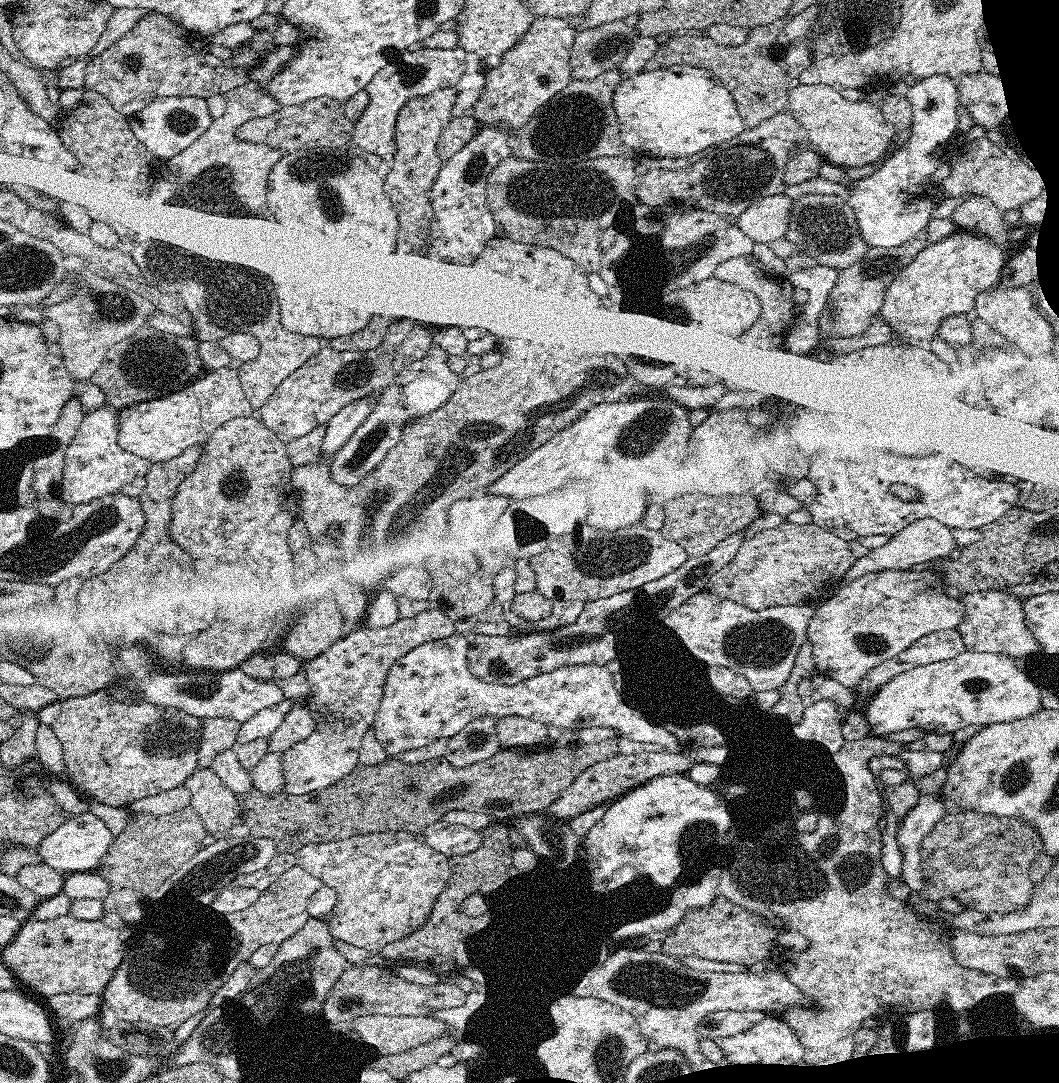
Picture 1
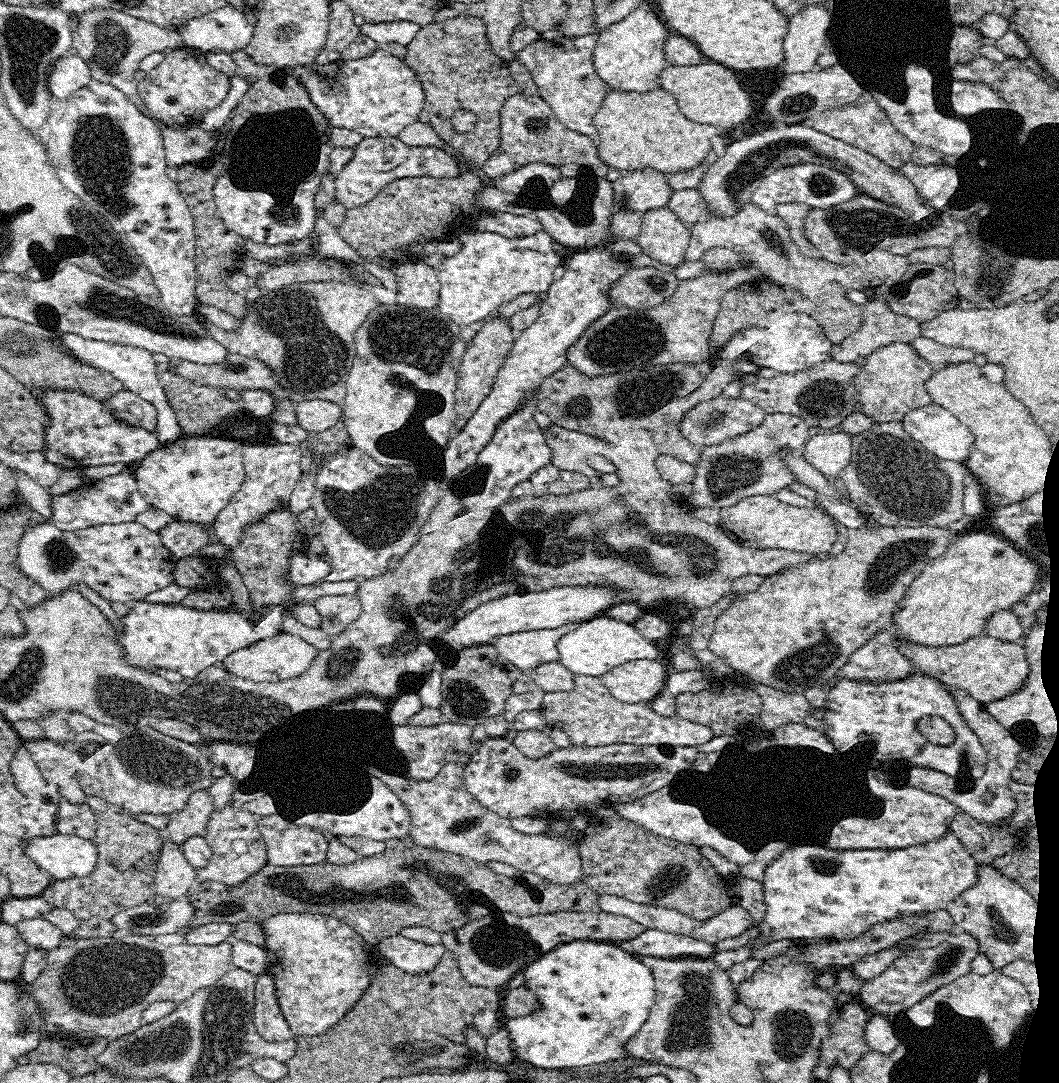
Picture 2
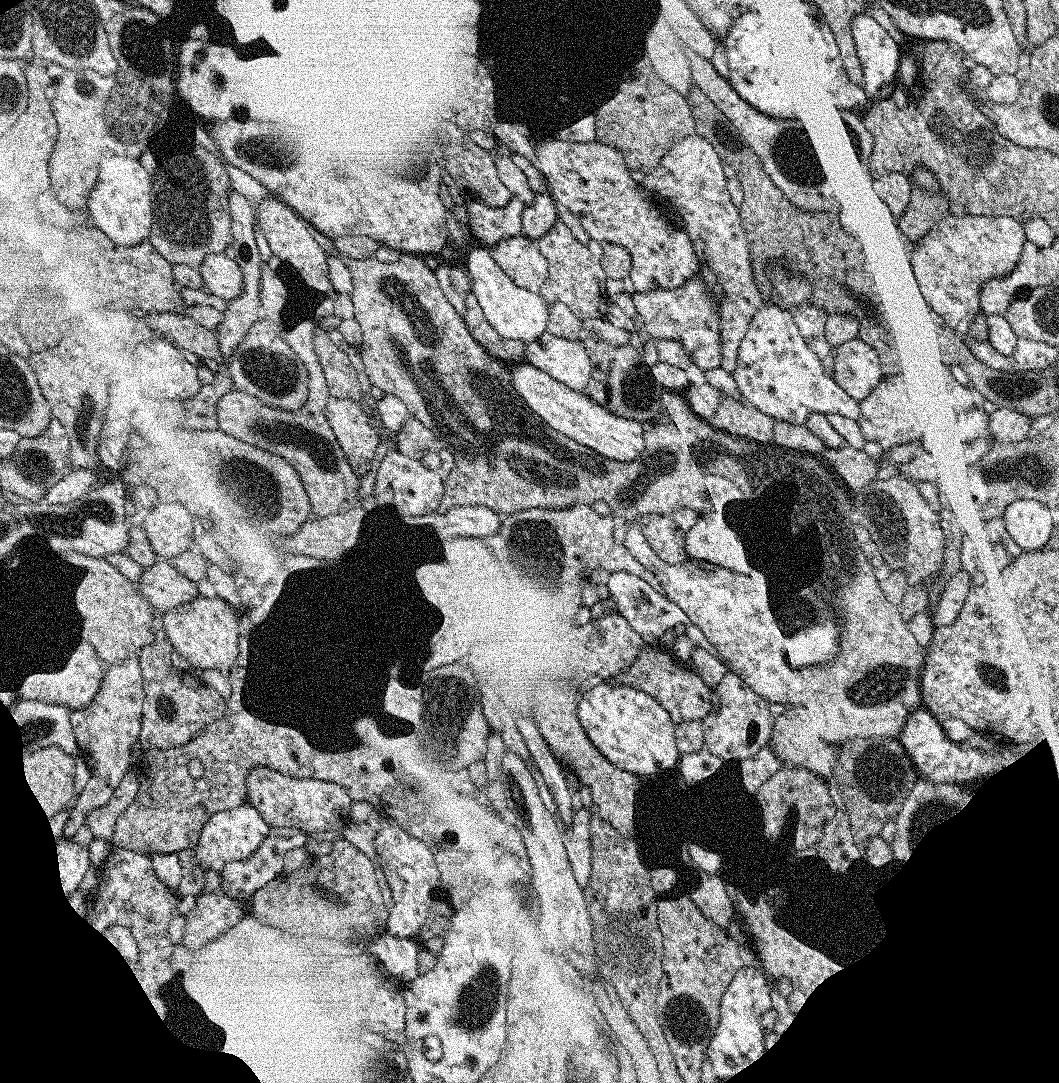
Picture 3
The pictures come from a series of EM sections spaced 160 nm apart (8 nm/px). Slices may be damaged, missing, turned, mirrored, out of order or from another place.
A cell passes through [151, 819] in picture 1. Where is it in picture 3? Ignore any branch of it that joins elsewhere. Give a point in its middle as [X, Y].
[1034, 466]

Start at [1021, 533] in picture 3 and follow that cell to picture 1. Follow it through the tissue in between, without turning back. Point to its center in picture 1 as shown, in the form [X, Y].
[79, 846]

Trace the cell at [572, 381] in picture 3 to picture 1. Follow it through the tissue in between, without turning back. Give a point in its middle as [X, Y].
[473, 521]

